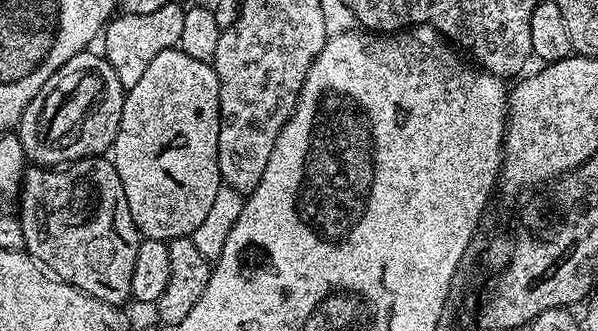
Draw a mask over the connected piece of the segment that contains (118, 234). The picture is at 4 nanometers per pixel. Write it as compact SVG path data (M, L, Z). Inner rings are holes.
M93 157L80 159L77 163L69 163L59 169L53 169L43 165L32 165L24 172L24 186L18 196L20 208L18 214L22 225L22 235L26 237L24 251L31 255L37 263L44 264L45 268L63 283L71 283L80 291L85 291L90 297L98 301L106 301L111 307L123 308L124 302L132 299L132 282L134 281L134 261L138 258L138 249L142 238L136 222L132 219L130 205L126 201L126 189L122 189L122 177L118 173L115 162L108 157Z

